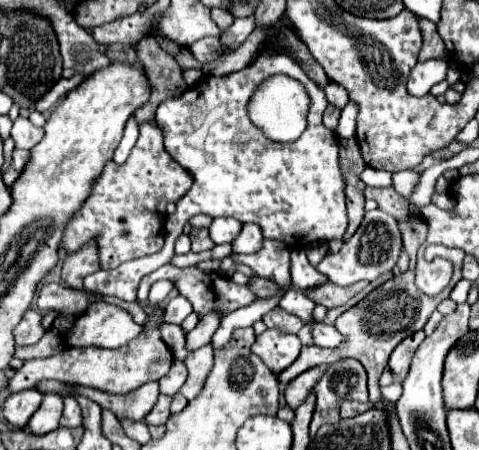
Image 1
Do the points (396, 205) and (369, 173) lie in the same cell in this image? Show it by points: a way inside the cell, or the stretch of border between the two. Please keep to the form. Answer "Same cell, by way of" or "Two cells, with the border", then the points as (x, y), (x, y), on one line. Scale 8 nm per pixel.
Two cells, with the border (366, 186), (376, 188), (387, 188), (393, 186)

